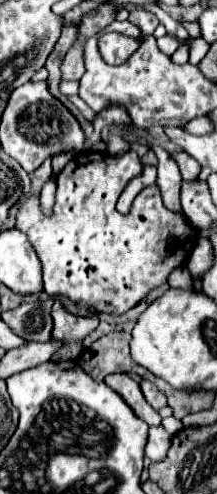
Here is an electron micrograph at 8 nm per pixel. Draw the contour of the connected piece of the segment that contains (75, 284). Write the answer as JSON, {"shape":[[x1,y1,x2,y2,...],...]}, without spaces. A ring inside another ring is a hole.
{"shape":[[131,149,121,157,105,155,105,151,83,151,75,159,71,159,57,175,55,205,51,215,45,215,41,211,39,193,31,193,21,203,17,211,17,229,29,237,29,243,39,255,39,261,43,265,43,291,47,295,65,295,81,307,93,307,103,313,121,315,123,311,145,299,151,289,167,283,169,271,185,265,197,231,191,227,183,213,165,209,165,205,161,203,159,187,143,189,135,199,129,215,121,215,115,209,119,193,127,183,125,175,131,173,133,159,135,151]]}

